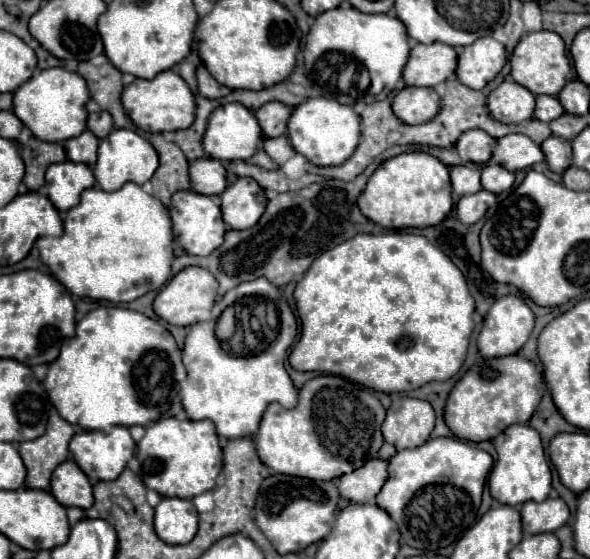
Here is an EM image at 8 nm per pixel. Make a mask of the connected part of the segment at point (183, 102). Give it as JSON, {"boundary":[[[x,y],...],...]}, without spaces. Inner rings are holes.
{"boundary":[[[164,70],[152,80],[136,78],[130,86],[124,88],[122,104],[126,114],[132,118],[132,122],[140,130],[150,130],[150,132],[176,132],[182,128],[190,128],[196,112],[194,96],[188,84],[172,70]]]}

